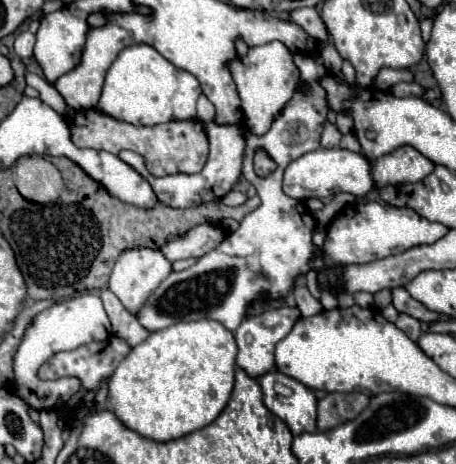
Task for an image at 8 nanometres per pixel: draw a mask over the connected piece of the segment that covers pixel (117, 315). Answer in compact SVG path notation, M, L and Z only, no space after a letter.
M107 287L99 293L105 311L109 315L109 321L113 325L113 333L117 333L119 337L123 337L129 345L139 345L143 343L151 331L145 331L145 327L141 327L141 323L137 323L137 317L131 315L129 311L125 311L125 307L121 305L121 301L117 299L117 295L113 295L113 291L109 291Z

